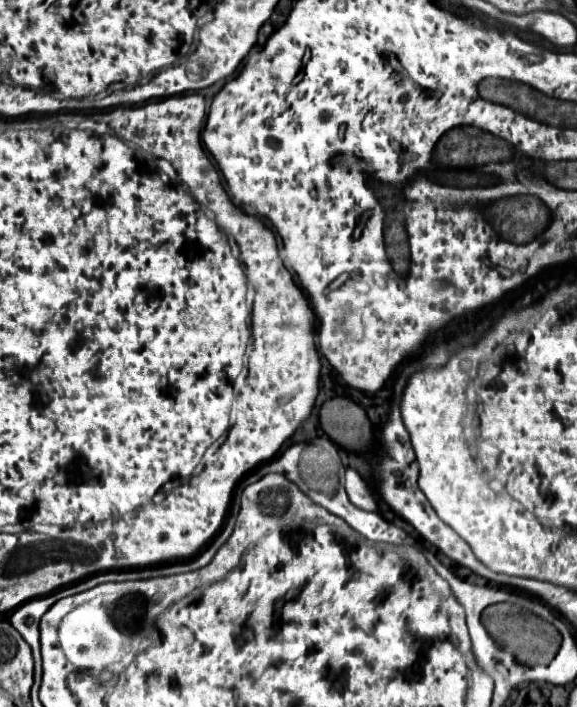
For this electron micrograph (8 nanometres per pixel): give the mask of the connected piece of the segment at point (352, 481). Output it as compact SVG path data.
M347 469L345 471L345 491L349 501L365 511L375 511L377 509L377 501L375 501L375 493L373 489L365 483L365 479L355 471L355 469Z

